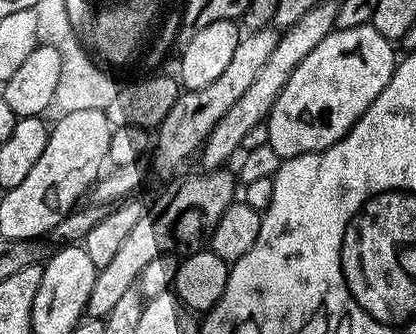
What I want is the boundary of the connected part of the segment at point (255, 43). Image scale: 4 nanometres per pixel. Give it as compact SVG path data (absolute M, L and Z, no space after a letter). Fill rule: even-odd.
M267 26L261 30L249 30L238 40L238 48L234 48L234 56L230 64L222 71L222 76L214 80L214 84L206 84L206 88L197 90L184 90L180 99L170 108L166 120L154 134L154 149L150 154L150 166L158 177L168 180L177 173L176 170L192 153L199 151L203 147L204 140L208 133L226 116L236 101L247 92L250 84L254 84L254 76L262 72L262 64L270 60L274 48L278 48L278 40L281 31ZM176 170L176 171L175 171Z

